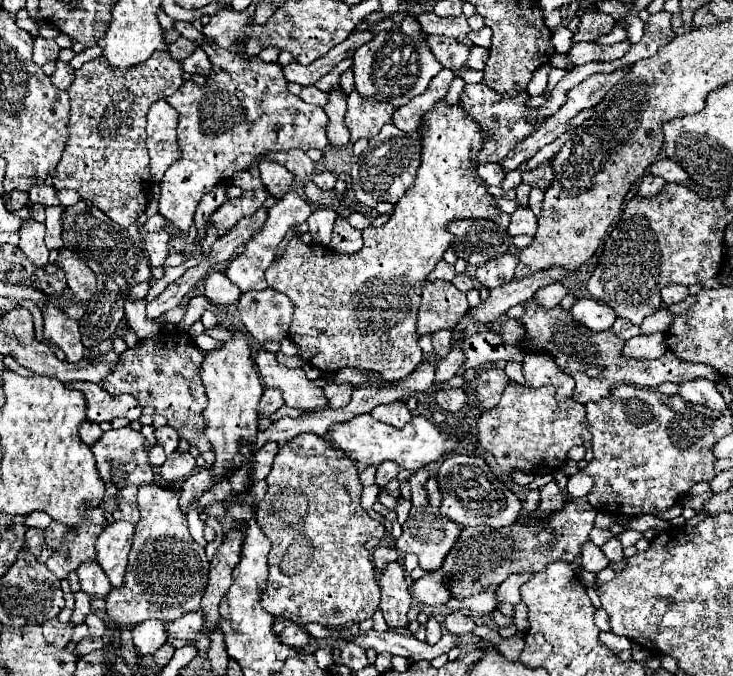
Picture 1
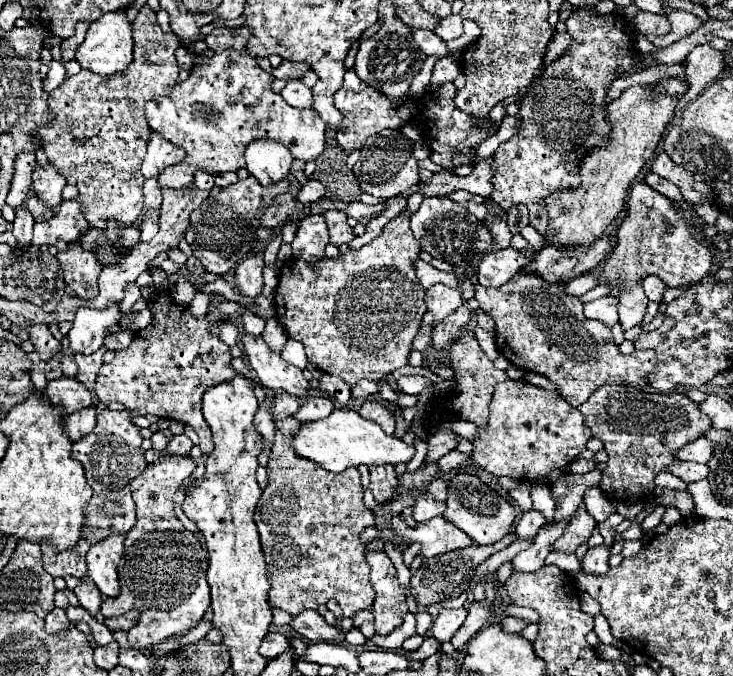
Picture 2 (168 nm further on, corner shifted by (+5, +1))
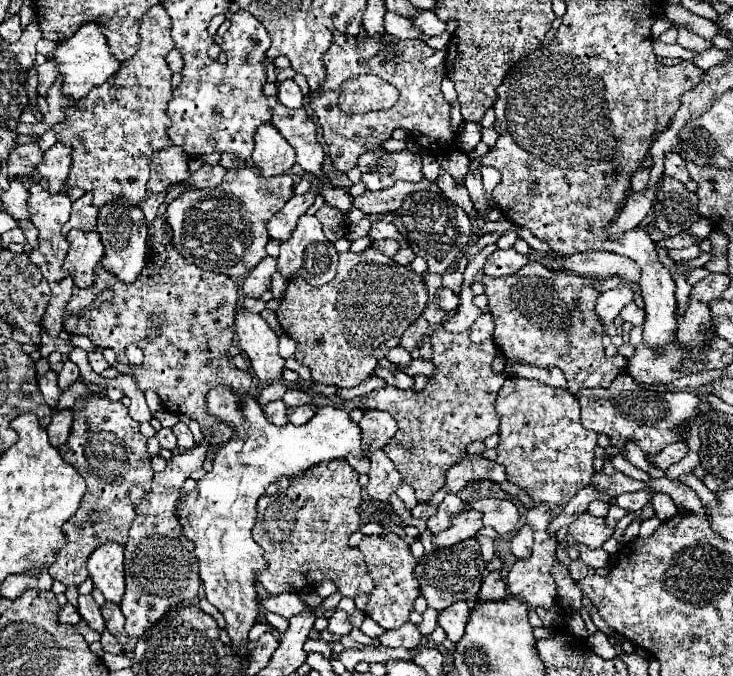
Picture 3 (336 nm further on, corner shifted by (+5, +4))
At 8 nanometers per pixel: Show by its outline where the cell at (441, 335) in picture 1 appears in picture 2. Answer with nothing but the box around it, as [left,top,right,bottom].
[412,325,432,351]

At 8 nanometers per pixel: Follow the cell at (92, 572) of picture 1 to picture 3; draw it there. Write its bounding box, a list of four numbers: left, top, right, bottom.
[78,594,104,632]

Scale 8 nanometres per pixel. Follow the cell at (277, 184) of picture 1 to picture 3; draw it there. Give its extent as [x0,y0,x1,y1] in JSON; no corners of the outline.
[252,126,296,178]

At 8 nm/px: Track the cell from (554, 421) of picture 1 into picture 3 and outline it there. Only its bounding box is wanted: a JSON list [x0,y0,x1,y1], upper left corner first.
[494,376,598,518]

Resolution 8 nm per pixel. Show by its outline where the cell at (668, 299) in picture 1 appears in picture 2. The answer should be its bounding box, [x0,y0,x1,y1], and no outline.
[640,275,666,303]

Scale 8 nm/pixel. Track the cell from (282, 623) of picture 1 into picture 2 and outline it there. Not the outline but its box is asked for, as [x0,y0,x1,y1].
[260,631,290,659]

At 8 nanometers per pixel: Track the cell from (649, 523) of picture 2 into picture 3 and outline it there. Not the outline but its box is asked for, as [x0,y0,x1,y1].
[652,492,676,522]

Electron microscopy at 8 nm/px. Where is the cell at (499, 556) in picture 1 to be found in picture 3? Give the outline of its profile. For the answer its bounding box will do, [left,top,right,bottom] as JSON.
[568,512,608,548]

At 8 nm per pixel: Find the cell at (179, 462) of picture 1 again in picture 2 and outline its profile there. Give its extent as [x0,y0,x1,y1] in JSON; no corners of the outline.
[166,433,192,455]

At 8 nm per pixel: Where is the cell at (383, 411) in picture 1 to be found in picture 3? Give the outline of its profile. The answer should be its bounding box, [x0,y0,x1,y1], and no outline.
[360,410,396,452]

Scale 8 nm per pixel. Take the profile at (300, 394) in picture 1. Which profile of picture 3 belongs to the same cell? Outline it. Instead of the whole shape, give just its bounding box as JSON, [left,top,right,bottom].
[236,310,286,384]

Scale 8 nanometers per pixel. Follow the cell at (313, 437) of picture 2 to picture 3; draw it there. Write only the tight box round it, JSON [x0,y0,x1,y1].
[178,386,368,660]

